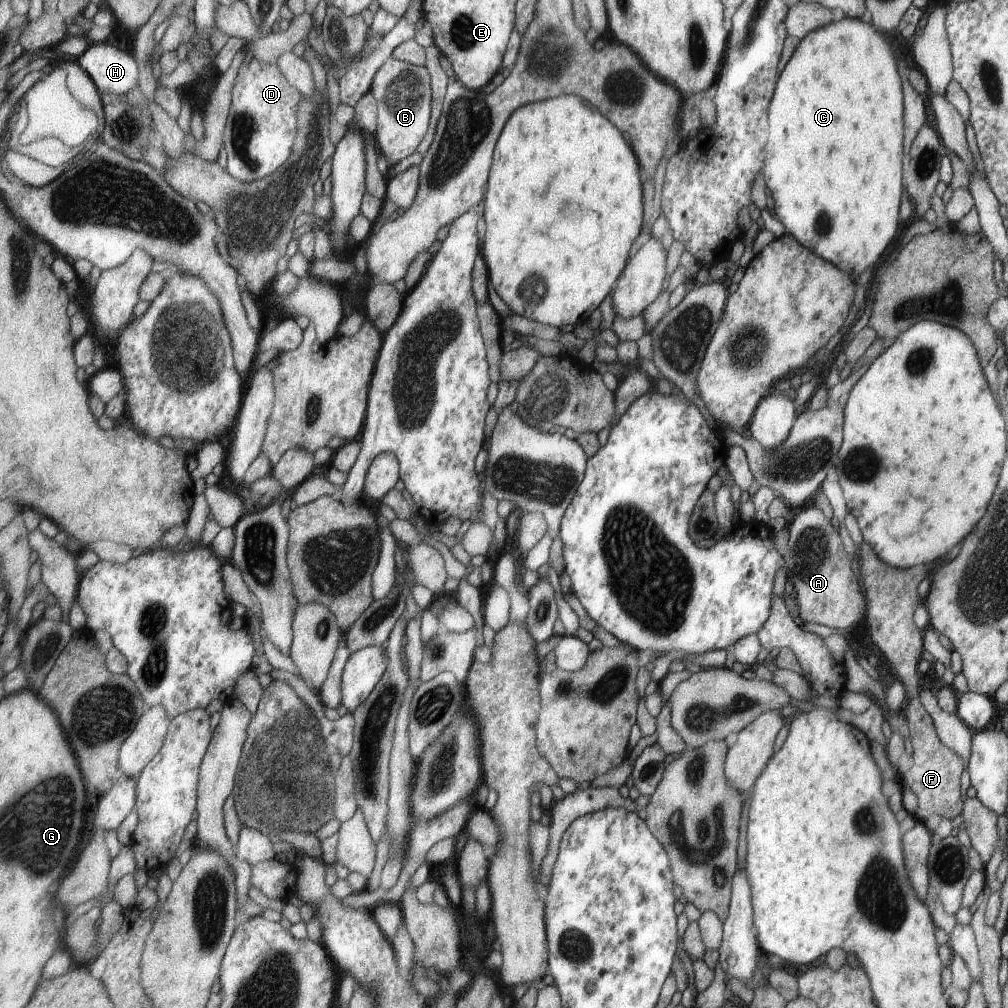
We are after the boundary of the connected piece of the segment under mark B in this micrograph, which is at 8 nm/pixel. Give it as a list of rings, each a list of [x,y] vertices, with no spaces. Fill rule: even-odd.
[[[391,57],[378,70],[370,91],[378,102],[376,141],[388,167],[392,167],[405,160],[409,154],[417,152],[429,130],[433,104],[432,73],[426,66]]]

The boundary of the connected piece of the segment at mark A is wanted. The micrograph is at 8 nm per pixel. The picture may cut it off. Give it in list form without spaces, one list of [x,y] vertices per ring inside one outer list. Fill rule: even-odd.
[[[817,507],[802,508],[801,512],[791,520],[787,526],[788,541],[787,546],[782,554],[785,557],[785,569],[787,579],[795,585],[799,603],[798,616],[802,622],[815,622],[823,624],[829,628],[847,628],[853,622],[861,620],[865,614],[865,604],[863,604],[863,594],[857,584],[857,576],[851,570],[851,560],[843,550],[841,540],[839,540],[838,530],[833,530],[831,522]]]

